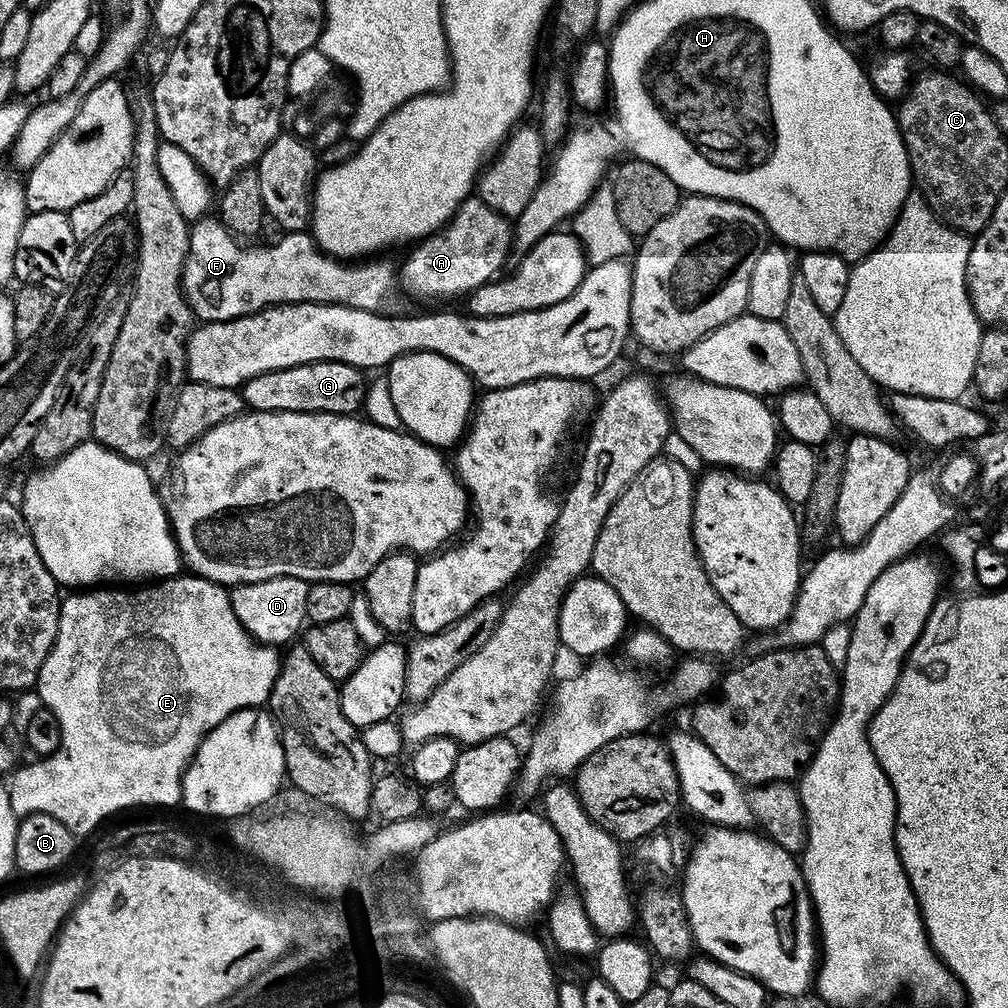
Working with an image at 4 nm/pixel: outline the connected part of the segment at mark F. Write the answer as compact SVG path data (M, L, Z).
M205 218L195 221L191 225L188 233L188 253L184 259L184 274L182 277L182 287L184 289L184 297L188 300L188 305L192 307L192 315L197 321L211 322L214 320L233 320L239 316L249 316L251 312L261 312L264 308L275 308L277 304L345 304L351 308L358 310L366 310L367 312L384 312L392 304L392 299L398 293L398 268L392 265L388 260L380 260L384 258L364 258L359 262L345 262L338 260L334 256L328 256L320 248L316 247L316 241L312 239L311 231L303 232L284 232L281 240L277 244L268 244L265 248L247 248L247 243L241 242L233 233L229 232L219 219Z

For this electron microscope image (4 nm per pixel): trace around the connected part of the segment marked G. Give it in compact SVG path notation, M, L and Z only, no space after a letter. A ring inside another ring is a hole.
M323 360L313 364L299 364L250 378L242 386L244 403L253 412L329 412L339 416L359 413L369 385L361 369Z

